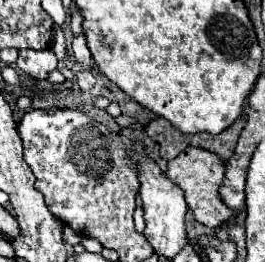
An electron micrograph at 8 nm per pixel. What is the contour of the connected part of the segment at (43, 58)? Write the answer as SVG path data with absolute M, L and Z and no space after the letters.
M22 49L16 61L16 67L22 69L32 79L46 79L46 75L54 71L56 65L58 65L58 59L52 53L52 49L42 49L42 51Z

